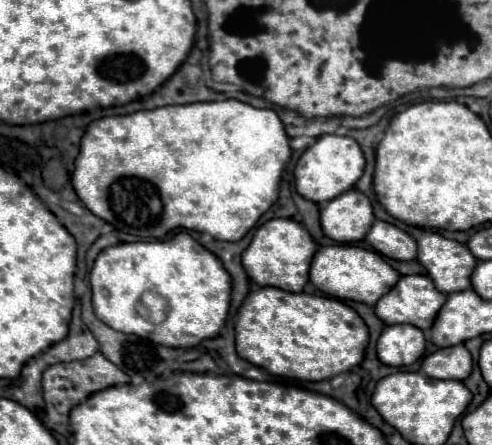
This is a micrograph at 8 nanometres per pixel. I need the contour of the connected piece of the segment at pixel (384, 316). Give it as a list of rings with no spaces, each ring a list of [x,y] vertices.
[[[405,275],[397,281],[397,285],[385,297],[381,297],[381,301],[377,301],[375,315],[385,325],[409,323],[409,325],[415,325],[415,327],[425,331],[433,325],[433,321],[435,321],[443,303],[445,303],[445,295],[435,289],[435,285],[429,277],[425,277],[425,275]]]

